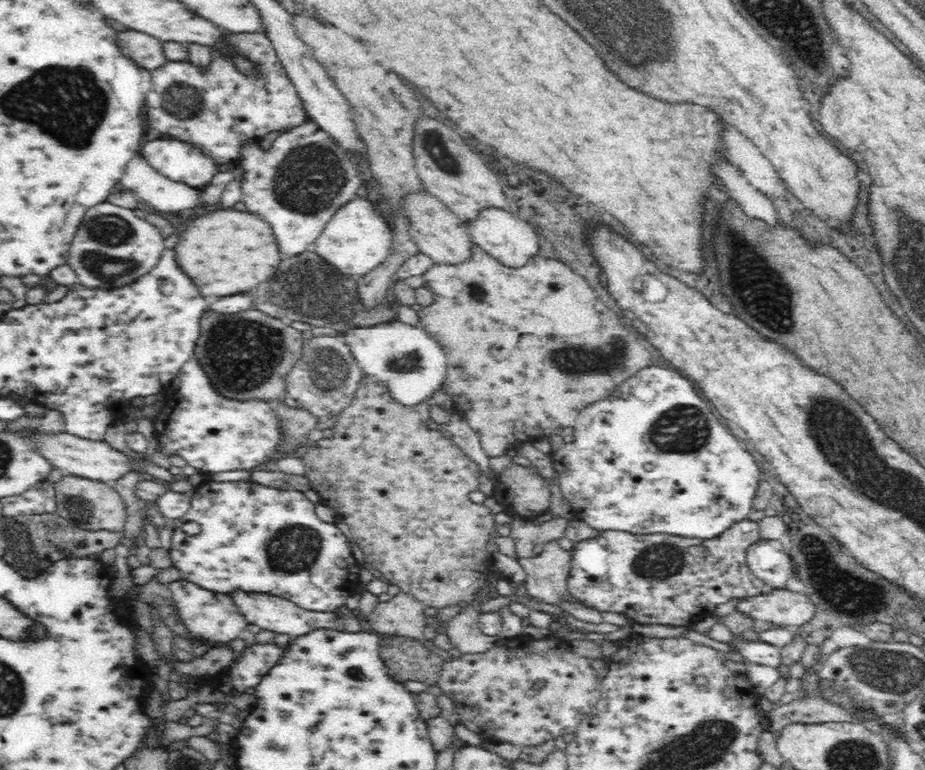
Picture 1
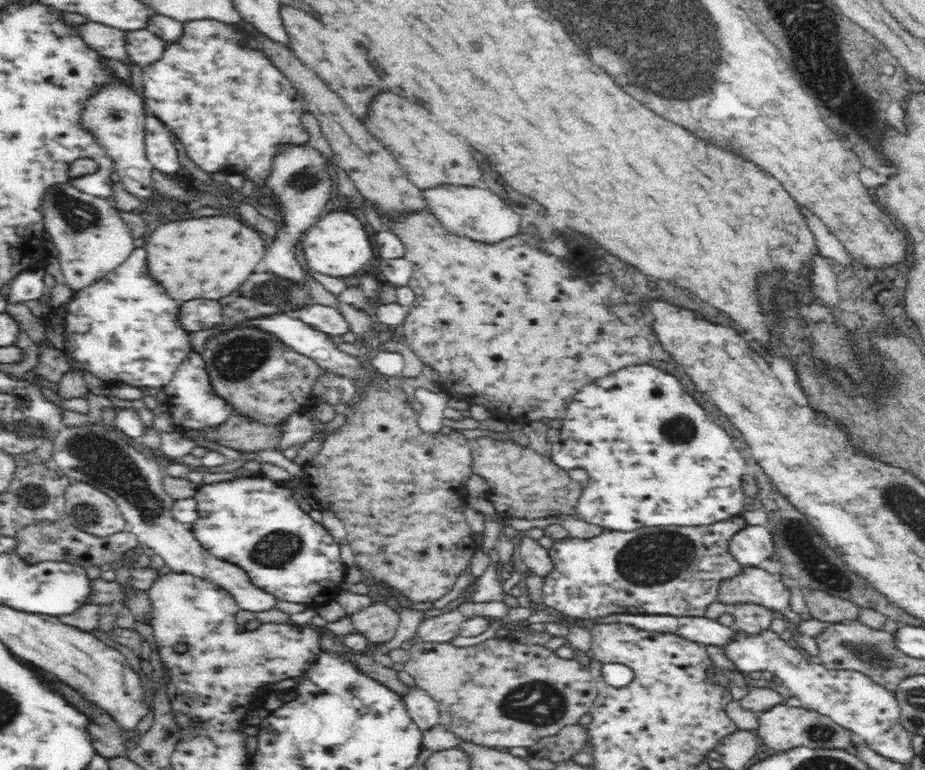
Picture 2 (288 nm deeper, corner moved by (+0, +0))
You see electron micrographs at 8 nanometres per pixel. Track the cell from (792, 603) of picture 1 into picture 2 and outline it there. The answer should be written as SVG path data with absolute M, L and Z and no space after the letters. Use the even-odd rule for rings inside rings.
M746 568L742 576L726 580L720 588L720 604L726 604L728 610L742 604L758 604L782 612L792 624L796 624L796 634L802 634L798 630L802 616L790 608L790 590L784 586L780 576L762 568Z

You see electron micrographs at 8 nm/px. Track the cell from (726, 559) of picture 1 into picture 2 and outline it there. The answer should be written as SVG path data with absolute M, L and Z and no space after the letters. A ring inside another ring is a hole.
M744 516L730 518L726 522L710 524L706 528L638 528L634 532L602 532L600 536L580 540L564 538L556 542L548 554L554 562L554 572L544 578L542 608L566 614L572 618L596 620L610 614L634 614L634 616L700 616L712 602L720 602L720 588L726 580L742 576L746 568L734 560L730 552L730 540L748 528Z

